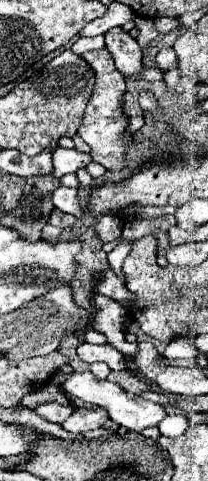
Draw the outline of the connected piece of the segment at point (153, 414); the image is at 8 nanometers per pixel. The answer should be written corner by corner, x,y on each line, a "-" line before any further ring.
73,371
67,375
67,379
63,381
63,389
69,393
69,395
75,395
79,397
81,401
87,401
87,403
93,403
93,405
99,405
103,407
109,417
125,427
127,431
141,431
145,427
153,427
153,425
159,425
159,421
167,415
165,413
165,407
163,405
157,405
153,401
147,401
139,395
133,395
133,393
127,393
125,389
121,389
117,383
109,383
109,381
101,381
97,379
91,371

